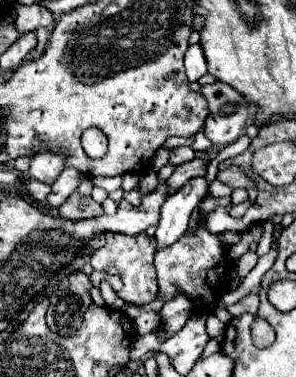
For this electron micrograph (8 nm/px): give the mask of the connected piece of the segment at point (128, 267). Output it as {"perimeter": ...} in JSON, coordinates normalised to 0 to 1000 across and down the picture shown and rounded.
{"perimeter":[[[372,621],[365,626],[365,642],[331,658],[304,690],[311,711],[318,716],[365,716],[365,711],[385,711],[392,716],[392,732],[412,743],[412,769],[399,769],[392,780],[419,796],[419,801],[439,801],[439,806],[500,806],[527,790],[527,775],[534,775],[534,748],[527,748],[527,716],[520,716],[520,679],[527,668],[527,642],[520,642],[520,626],[500,626],[500,621],[453,621],[453,626],[432,626],[432,621]]]}

